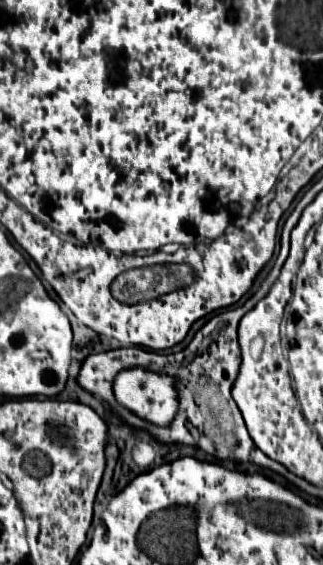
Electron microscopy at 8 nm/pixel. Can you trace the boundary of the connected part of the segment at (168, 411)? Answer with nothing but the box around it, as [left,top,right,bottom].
[113,369,178,425]

